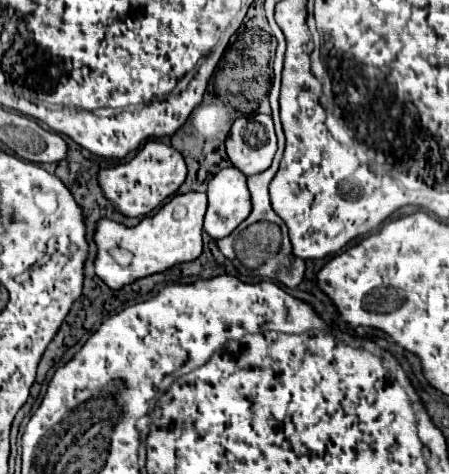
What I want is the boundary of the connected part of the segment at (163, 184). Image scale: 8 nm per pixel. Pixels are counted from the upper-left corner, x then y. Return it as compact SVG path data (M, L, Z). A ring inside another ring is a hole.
M146 142L144 148L136 152L136 156L130 162L118 164L114 168L100 170L98 182L104 190L104 196L112 202L116 202L118 210L124 216L146 216L156 206L160 206L168 196L172 196L182 182L186 180L186 162L184 156L162 142Z

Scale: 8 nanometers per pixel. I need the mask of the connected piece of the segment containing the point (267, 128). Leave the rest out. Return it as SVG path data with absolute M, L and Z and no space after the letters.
M250 114L236 118L226 138L226 154L246 176L264 172L276 154L276 134L272 116Z

